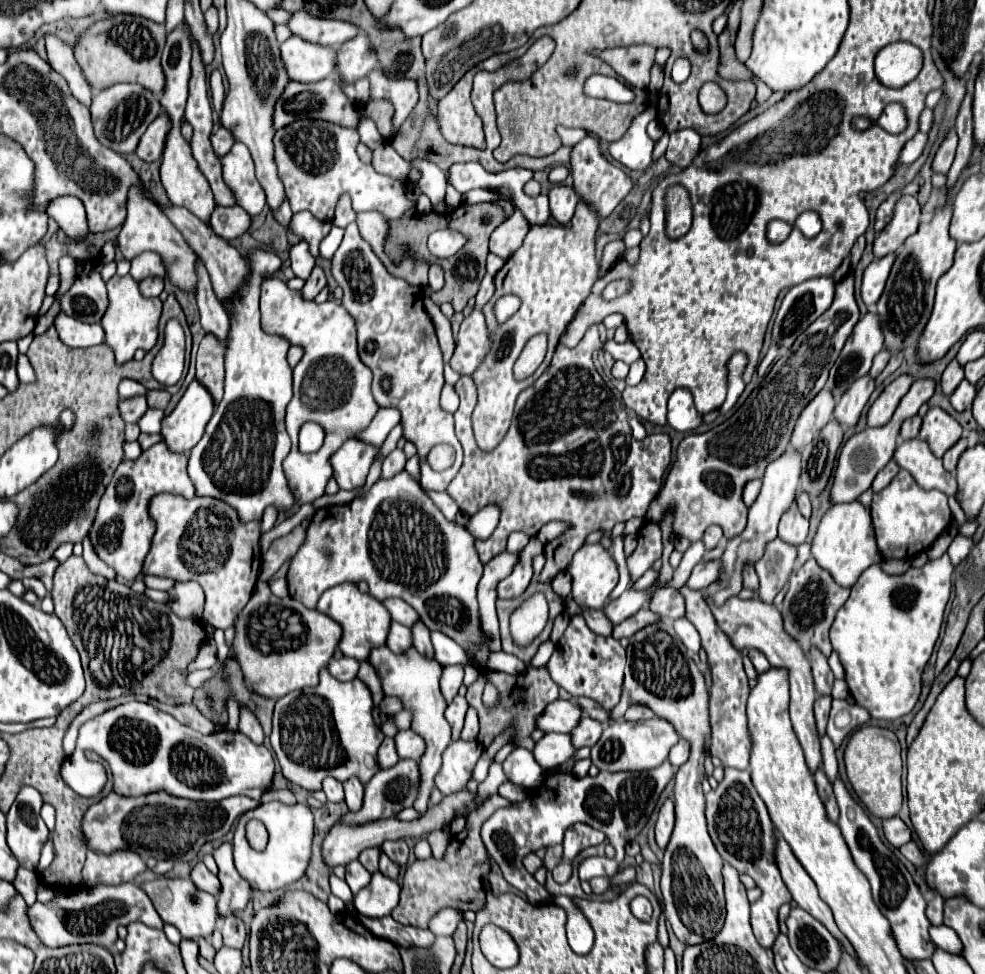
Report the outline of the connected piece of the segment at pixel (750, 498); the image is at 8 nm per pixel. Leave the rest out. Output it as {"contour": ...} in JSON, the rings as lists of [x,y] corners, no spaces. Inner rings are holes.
{"contour":[[[750,480],[744,486],[744,502],[746,502],[746,506],[752,506],[752,502],[756,500],[756,496],[760,492],[760,486],[762,486],[762,480]]]}

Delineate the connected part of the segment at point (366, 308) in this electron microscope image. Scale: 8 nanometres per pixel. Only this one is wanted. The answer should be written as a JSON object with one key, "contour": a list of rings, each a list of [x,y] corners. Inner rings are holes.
{"contour":[[[352,222],[346,226],[344,238],[330,268],[336,284],[344,290],[342,306],[356,322],[358,330],[358,354],[360,360],[372,370],[372,394],[380,406],[398,408],[402,414],[404,438],[418,448],[422,488],[444,492],[450,480],[458,474],[462,464],[462,446],[454,434],[452,414],[440,408],[440,390],[444,386],[442,376],[442,352],[432,320],[422,304],[422,288],[394,278],[372,248],[362,240],[358,226]],[[436,444],[450,444],[456,448],[456,462],[444,472],[436,472],[428,466],[426,456]]]}

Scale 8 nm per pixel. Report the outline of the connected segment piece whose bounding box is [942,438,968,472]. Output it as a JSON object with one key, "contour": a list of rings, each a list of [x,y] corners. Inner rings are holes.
{"contour":[[[960,438],[944,456],[942,456],[942,460],[944,460],[944,466],[950,470],[950,472],[954,472],[956,470],[956,462],[958,462],[958,458],[960,458],[960,454],[964,452],[968,448],[968,442],[966,442],[966,438]]]}

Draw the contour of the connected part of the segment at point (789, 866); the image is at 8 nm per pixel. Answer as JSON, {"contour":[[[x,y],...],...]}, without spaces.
{"contour":[[[778,838],[778,846],[776,846],[776,860],[778,860],[778,868],[782,872],[782,878],[794,898],[794,902],[804,908],[806,912],[810,912],[818,922],[822,922],[830,934],[836,936],[836,940],[840,944],[844,944],[844,950],[850,952],[850,956],[856,956],[852,944],[842,936],[840,928],[834,922],[832,910],[830,906],[818,896],[816,884],[810,880],[810,876],[806,876],[806,870],[798,864],[798,860],[794,860],[794,856],[790,856],[790,848],[786,848],[786,840]]]}

